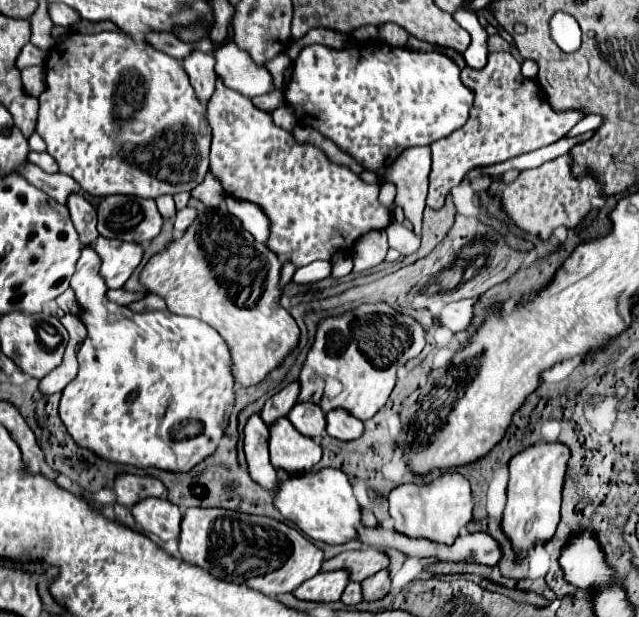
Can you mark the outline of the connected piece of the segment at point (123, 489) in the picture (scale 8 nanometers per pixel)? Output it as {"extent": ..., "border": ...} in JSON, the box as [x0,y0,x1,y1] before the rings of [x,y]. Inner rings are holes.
{"extent":[114,475,168,507],"border":[[[118,475],[116,483],[114,483],[116,495],[118,495],[118,503],[124,507],[134,507],[138,501],[148,499],[148,497],[158,497],[158,499],[166,499],[168,491],[166,487],[152,477],[136,477],[136,475]]]}

